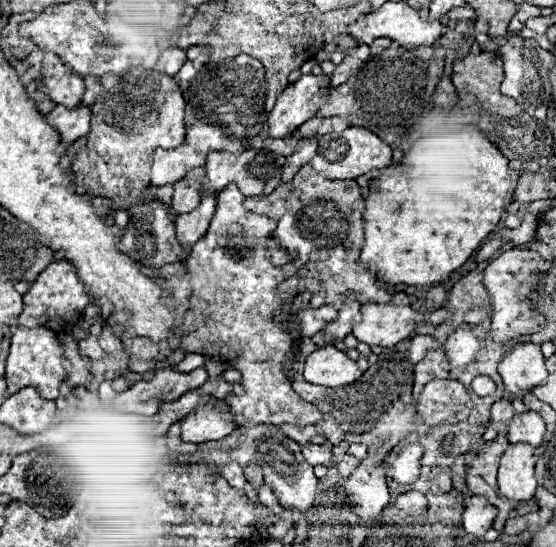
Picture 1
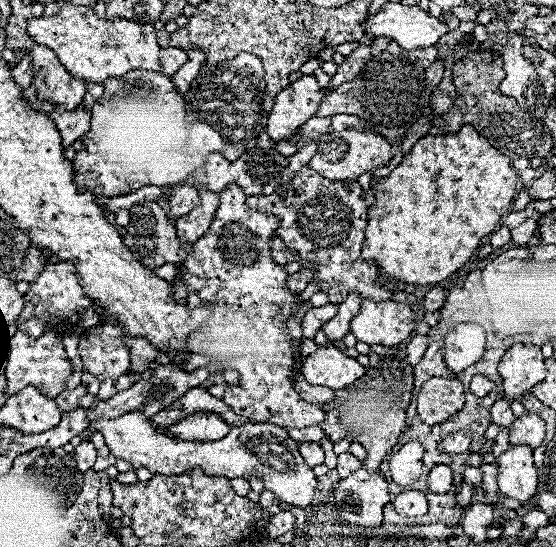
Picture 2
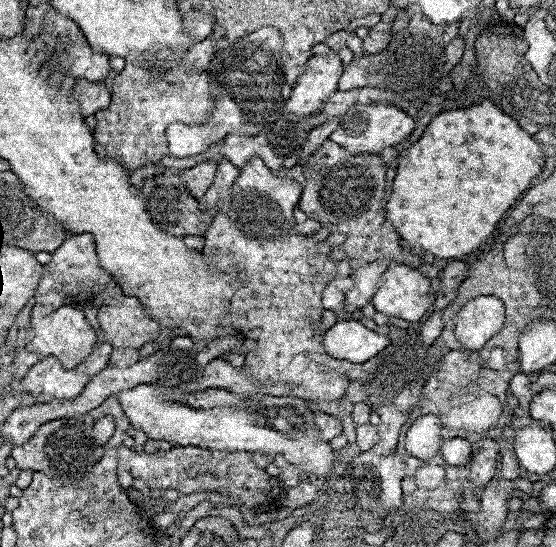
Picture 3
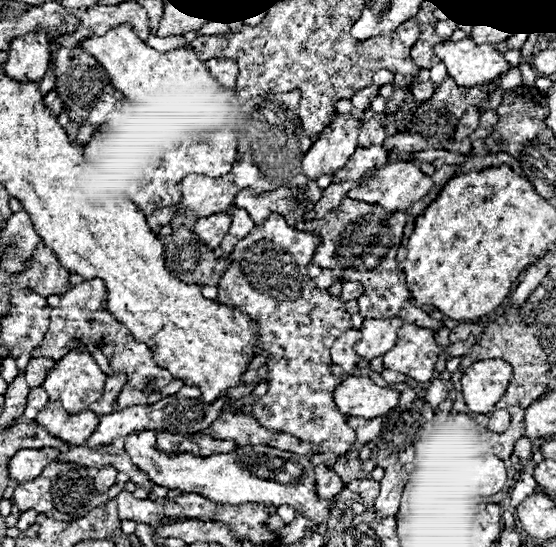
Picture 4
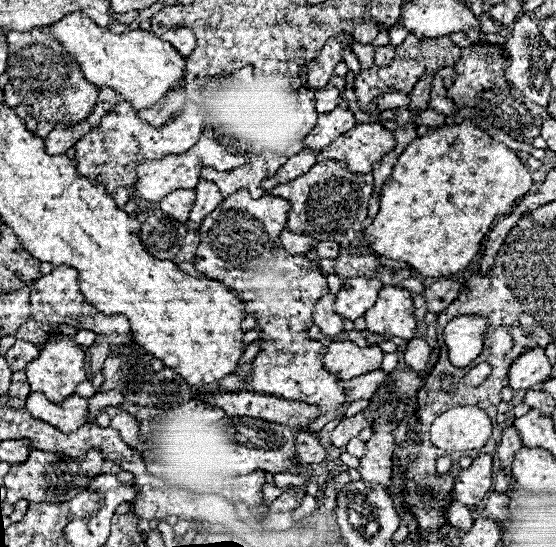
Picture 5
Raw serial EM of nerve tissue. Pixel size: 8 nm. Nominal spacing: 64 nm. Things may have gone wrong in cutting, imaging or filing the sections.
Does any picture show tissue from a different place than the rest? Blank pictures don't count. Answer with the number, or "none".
none

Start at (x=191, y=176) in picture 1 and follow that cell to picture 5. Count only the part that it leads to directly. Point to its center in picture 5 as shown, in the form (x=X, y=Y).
(x=179, y=203)

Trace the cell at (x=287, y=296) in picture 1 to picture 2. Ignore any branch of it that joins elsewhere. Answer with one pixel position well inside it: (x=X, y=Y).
(x=300, y=280)

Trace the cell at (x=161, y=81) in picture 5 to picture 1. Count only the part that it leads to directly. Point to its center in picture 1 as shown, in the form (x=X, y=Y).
(x=90, y=44)

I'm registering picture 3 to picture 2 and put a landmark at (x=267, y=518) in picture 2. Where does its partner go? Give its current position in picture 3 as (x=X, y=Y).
(x=286, y=491)

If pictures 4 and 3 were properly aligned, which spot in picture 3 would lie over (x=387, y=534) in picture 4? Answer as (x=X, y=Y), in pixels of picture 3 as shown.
(x=385, y=475)

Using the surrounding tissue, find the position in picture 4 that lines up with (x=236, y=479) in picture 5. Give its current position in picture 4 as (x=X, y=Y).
(x=245, y=506)

